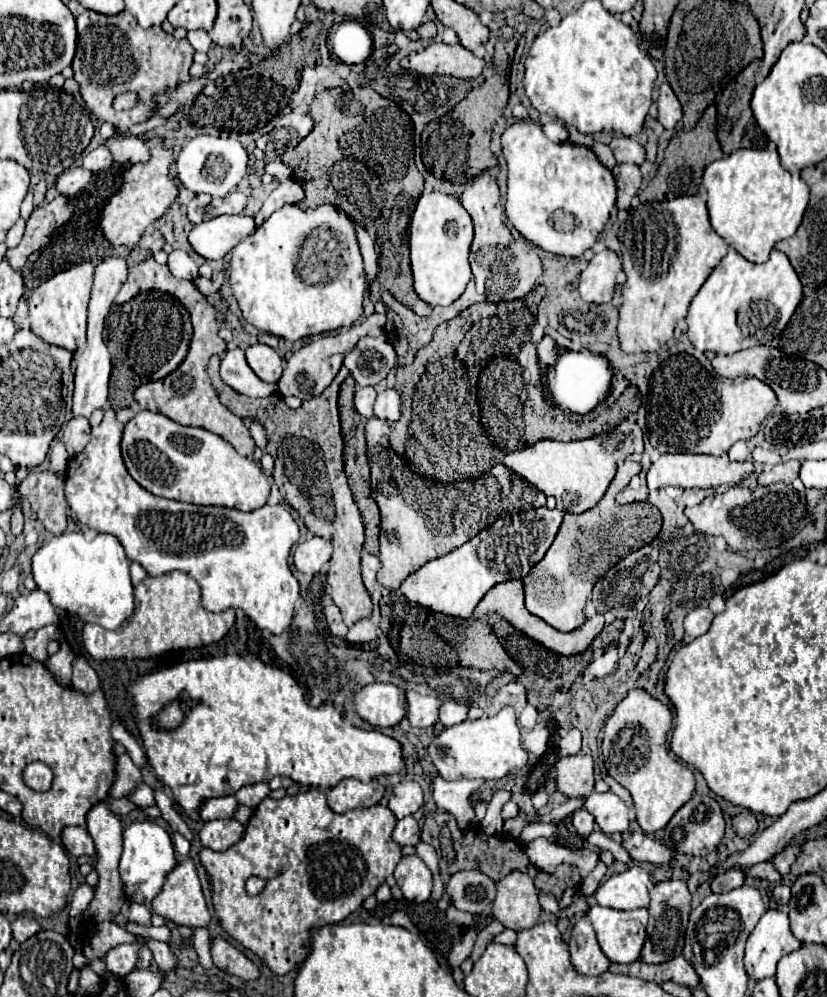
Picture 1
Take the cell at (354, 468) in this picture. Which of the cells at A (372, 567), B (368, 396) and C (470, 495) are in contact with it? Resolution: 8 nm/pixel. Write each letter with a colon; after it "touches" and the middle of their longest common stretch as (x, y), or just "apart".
A: touches (370, 552)
B: touches (354, 405)
C: touches (370, 487)

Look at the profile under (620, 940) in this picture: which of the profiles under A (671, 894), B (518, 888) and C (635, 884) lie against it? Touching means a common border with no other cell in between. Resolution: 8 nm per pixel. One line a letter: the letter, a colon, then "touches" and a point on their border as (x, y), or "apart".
A: touches (645, 933)
B: apart
C: touches (621, 909)

